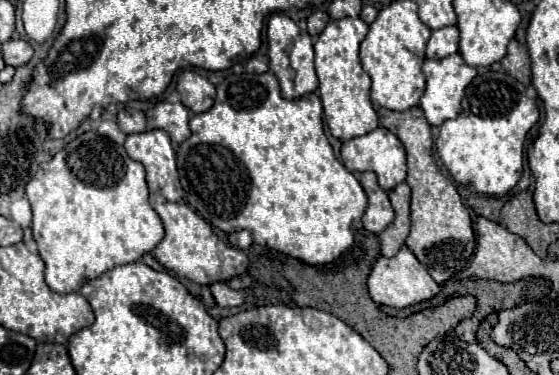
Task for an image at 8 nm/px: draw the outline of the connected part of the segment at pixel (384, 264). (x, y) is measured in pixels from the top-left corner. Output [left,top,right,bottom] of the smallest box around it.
[368,246,440,308]

